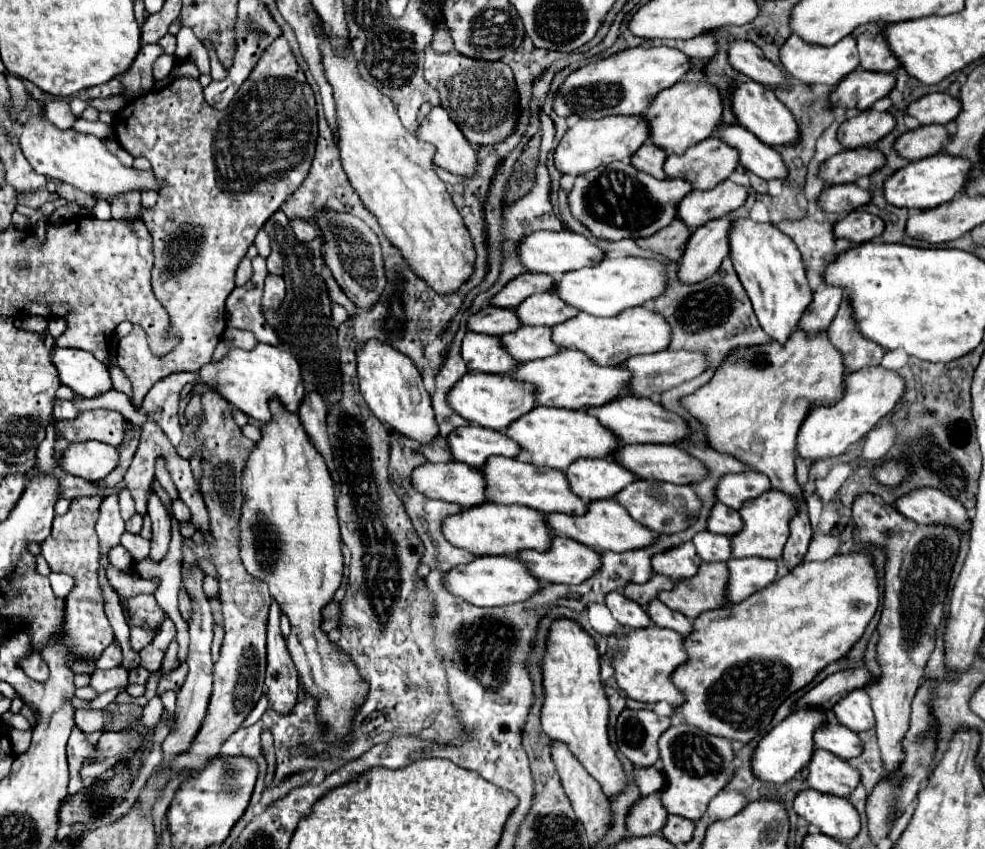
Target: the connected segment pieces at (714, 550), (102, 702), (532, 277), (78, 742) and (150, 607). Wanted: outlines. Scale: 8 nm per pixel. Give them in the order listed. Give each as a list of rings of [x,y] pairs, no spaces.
[[[709,530],[697,532],[693,536],[693,544],[697,548],[697,554],[705,560],[705,562],[727,562],[731,556],[731,546],[729,546],[729,538],[721,536],[721,534],[713,534]]]
[[[115,688],[115,690],[109,690],[109,692],[99,694],[99,696],[93,700],[91,710],[93,710],[93,708],[105,708],[105,706],[109,706],[109,704],[113,702],[113,698],[115,698],[115,696],[117,696],[121,690],[125,690],[125,688]]]
[[[525,272],[519,274],[517,278],[509,280],[507,286],[491,298],[493,306],[501,308],[515,308],[519,302],[523,302],[527,296],[535,292],[547,292],[555,286],[555,278],[549,274],[535,274],[535,272]]]
[[[73,728],[69,742],[67,742],[67,760],[69,760],[69,772],[71,772],[71,780],[69,780],[69,792],[75,794],[77,790],[85,788],[85,784],[79,778],[79,770],[83,766],[85,758],[93,758],[93,746],[87,742],[85,732],[81,728]]]
[[[139,594],[133,598],[121,598],[123,612],[129,626],[141,626],[143,630],[157,630],[167,618],[153,594]]]

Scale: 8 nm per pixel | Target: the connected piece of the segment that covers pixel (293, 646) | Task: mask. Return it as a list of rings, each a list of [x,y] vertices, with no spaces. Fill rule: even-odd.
[[[277,398],[269,402],[269,410],[273,418],[263,424],[261,438],[255,442],[241,476],[243,490],[243,506],[239,518],[239,556],[243,560],[245,570],[263,580],[269,586],[269,594],[277,600],[279,608],[287,614],[291,622],[291,634],[287,638],[289,654],[299,672],[299,684],[303,690],[315,694],[319,698],[317,718],[325,726],[325,738],[329,742],[343,742],[343,736],[351,730],[349,722],[353,720],[355,708],[363,704],[361,698],[367,694],[367,684],[361,682],[353,662],[349,662],[347,654],[343,654],[319,628],[321,624],[321,608],[331,602],[333,594],[341,586],[343,578],[343,554],[341,554],[341,534],[339,534],[339,518],[337,518],[337,498],[335,484],[325,466],[325,460],[317,450],[313,450],[313,442],[305,434],[301,420],[297,414],[289,414],[289,410],[281,410],[277,406]]]

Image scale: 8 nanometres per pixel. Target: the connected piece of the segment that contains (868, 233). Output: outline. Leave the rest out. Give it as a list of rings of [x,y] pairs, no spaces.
[[[853,210],[833,224],[835,238],[847,238],[853,244],[869,242],[875,236],[881,236],[881,232],[883,232],[883,220],[865,210]]]

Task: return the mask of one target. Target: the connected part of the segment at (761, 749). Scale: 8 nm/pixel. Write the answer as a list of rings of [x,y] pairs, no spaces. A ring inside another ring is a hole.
[[[797,710],[793,714],[789,714],[783,722],[779,722],[773,730],[769,730],[757,744],[757,748],[753,750],[753,758],[751,758],[751,768],[753,768],[753,776],[757,780],[763,782],[773,782],[773,784],[783,784],[787,780],[791,780],[807,762],[809,756],[813,754],[815,746],[813,746],[813,732],[825,724],[829,720],[827,712],[823,710]]]

